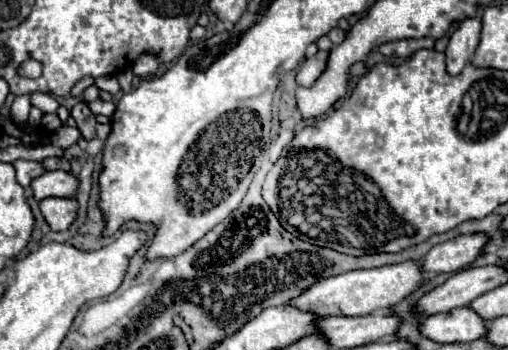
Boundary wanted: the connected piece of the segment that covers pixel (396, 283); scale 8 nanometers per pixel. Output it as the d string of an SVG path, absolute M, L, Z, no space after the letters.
M404 261L396 265L384 265L376 269L356 269L348 273L340 273L336 277L326 277L316 281L316 285L310 285L300 293L300 297L294 297L292 301L286 301L288 305L316 313L320 317L328 315L342 315L342 317L358 317L358 315L370 315L374 311L386 309L402 301L406 295L410 295L420 283L424 281L424 273L416 261Z

